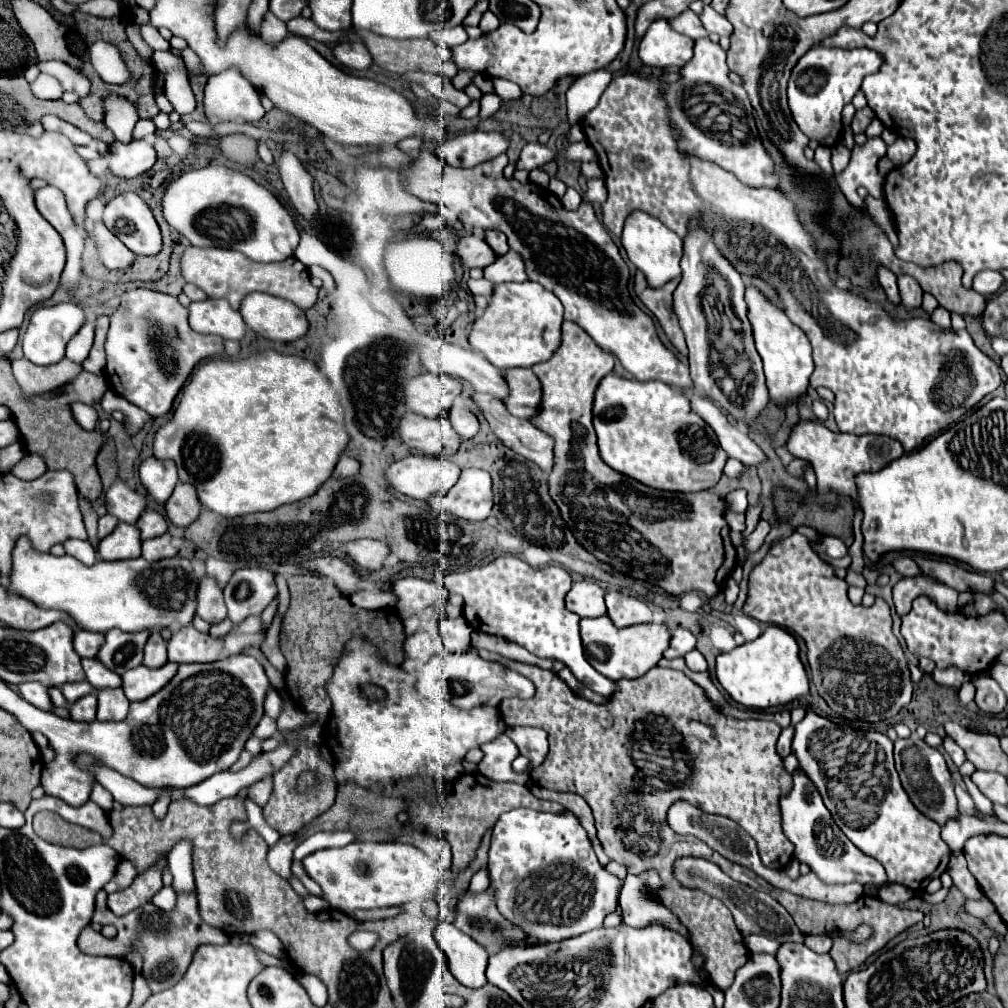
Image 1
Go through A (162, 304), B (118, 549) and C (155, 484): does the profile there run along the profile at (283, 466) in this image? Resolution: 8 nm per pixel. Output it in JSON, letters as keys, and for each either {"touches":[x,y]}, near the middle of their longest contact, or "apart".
{"A":{"touches":[197,365]},"B":"apart","C":{"touches":[172,461]}}

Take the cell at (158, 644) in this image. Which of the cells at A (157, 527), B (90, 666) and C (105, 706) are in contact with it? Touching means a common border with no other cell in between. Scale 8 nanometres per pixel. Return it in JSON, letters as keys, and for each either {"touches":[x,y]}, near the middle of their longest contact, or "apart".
{"A":"apart","B":"apart","C":"apart"}

